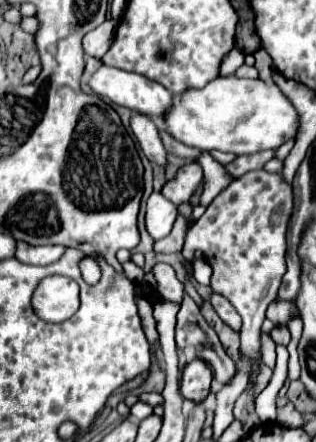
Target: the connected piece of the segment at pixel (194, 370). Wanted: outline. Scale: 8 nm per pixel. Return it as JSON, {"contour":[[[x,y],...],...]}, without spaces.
{"contour":[[[195,359],[195,361],[187,363],[181,371],[181,381],[179,381],[181,395],[185,399],[199,403],[209,395],[211,381],[213,381],[213,375],[211,375],[211,369],[207,367],[207,363],[201,363],[201,359]]]}

